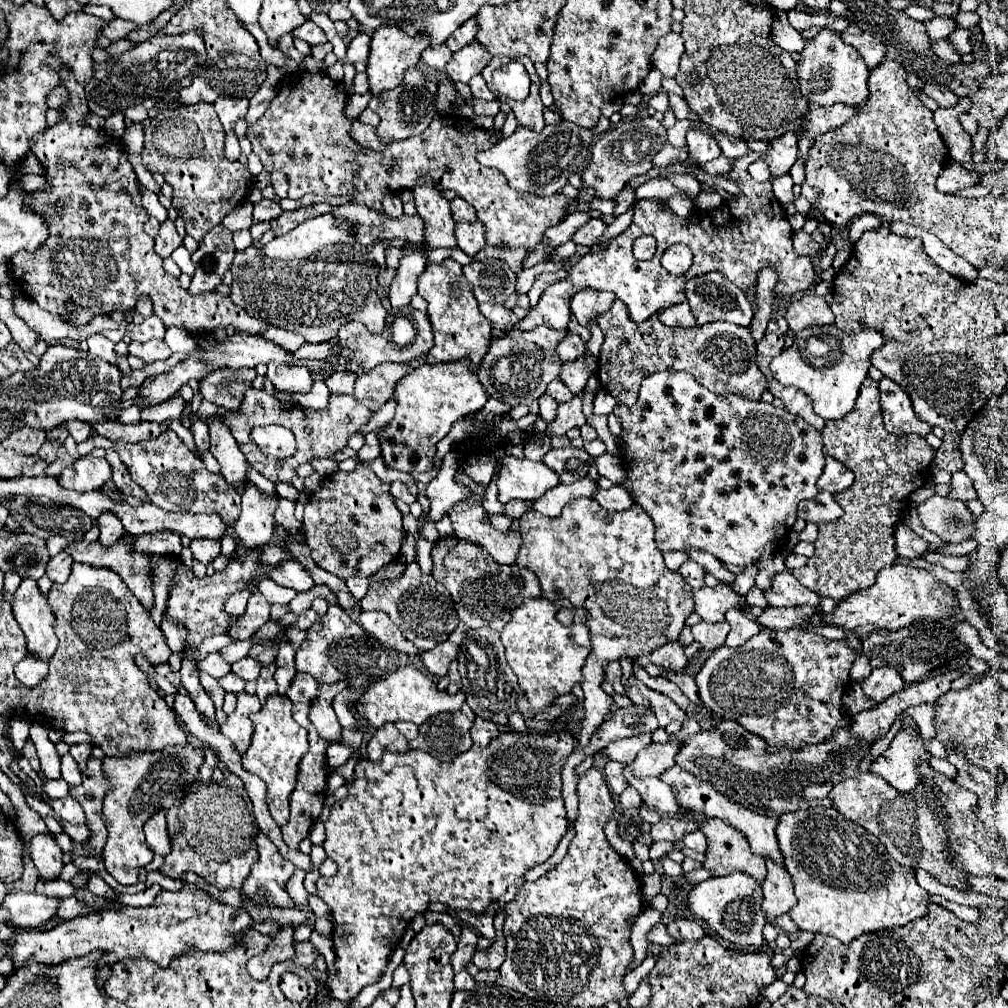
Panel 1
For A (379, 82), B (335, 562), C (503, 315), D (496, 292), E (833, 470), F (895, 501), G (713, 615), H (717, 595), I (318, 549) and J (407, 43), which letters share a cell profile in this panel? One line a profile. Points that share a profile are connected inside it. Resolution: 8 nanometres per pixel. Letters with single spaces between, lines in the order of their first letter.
A J
B I
C
D
E
F
G H

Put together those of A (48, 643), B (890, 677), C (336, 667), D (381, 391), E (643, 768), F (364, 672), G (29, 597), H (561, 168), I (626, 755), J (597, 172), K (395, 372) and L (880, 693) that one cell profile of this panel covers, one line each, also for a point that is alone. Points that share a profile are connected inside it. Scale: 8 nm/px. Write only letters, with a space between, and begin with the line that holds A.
A G
B L
C F
D K
E
H
I
J

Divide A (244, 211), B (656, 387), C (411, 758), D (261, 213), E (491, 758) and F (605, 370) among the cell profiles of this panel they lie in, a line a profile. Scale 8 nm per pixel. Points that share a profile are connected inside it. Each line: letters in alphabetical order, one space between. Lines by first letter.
A
B
C E
D
F

